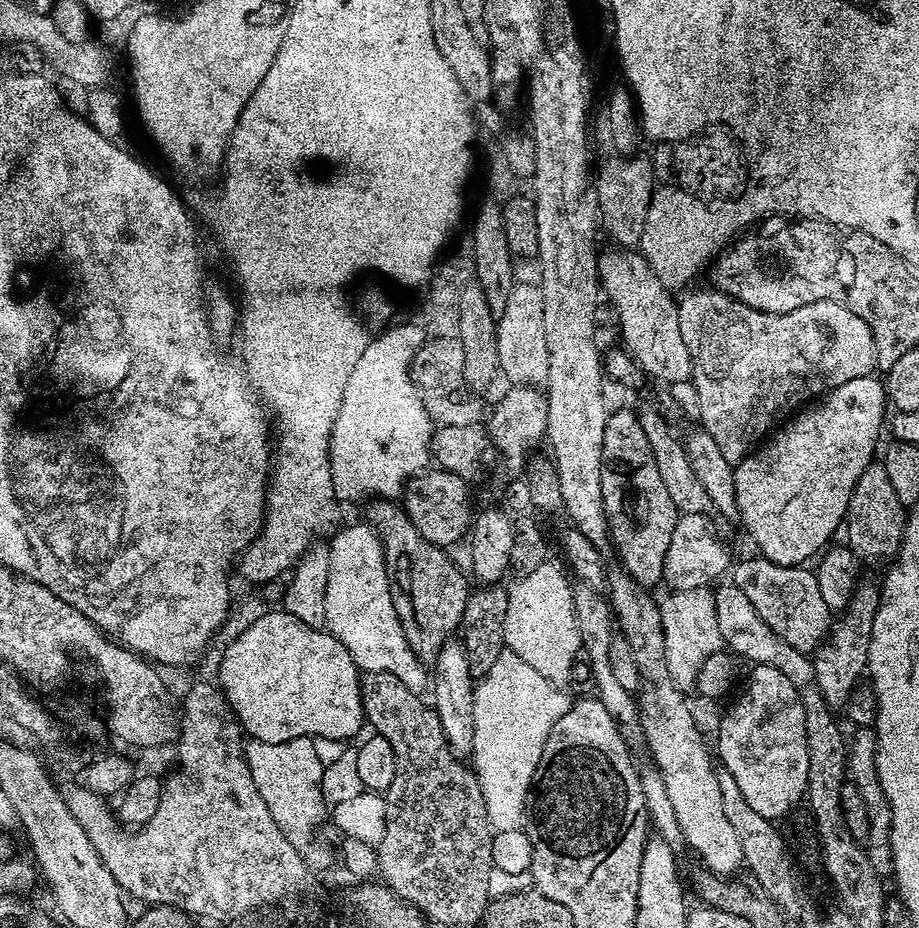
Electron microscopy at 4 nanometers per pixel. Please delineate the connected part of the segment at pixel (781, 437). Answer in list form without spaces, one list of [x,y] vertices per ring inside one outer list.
[[[875,375],[863,376],[838,386],[815,406],[805,407],[799,415],[789,419],[767,443],[735,465],[734,490],[740,511],[739,523],[744,524],[749,538],[760,547],[759,555],[763,559],[787,568],[807,565],[808,559],[812,555],[815,557],[839,528],[841,531],[854,486],[873,463],[880,431],[886,428],[884,407],[887,409],[890,401],[885,385],[876,379]]]

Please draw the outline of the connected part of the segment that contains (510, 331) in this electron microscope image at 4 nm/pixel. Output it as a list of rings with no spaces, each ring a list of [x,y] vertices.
[[[539,283],[512,285],[510,298],[506,298],[506,310],[496,322],[496,348],[501,360],[501,370],[509,385],[540,386],[547,381],[550,370],[550,350],[544,317],[544,299]]]

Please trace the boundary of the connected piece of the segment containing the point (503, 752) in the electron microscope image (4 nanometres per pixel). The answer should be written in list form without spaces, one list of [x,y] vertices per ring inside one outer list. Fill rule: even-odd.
[[[504,651],[489,666],[488,671],[479,677],[475,685],[472,701],[474,702],[474,742],[470,753],[471,767],[482,786],[482,798],[486,802],[488,823],[496,832],[514,831],[525,823],[524,807],[529,807],[530,793],[538,776],[540,759],[548,741],[548,735],[570,707],[570,696],[563,687],[550,683],[534,666],[529,666],[518,658],[518,654]]]

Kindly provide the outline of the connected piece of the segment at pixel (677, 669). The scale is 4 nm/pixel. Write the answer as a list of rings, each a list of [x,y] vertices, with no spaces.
[[[708,588],[688,590],[669,595],[665,604],[659,605],[664,641],[666,642],[666,666],[673,684],[681,690],[695,689],[704,663],[721,651],[724,639],[718,628],[716,598]]]

